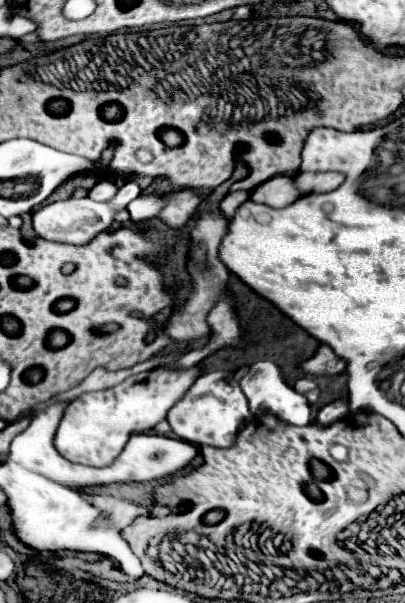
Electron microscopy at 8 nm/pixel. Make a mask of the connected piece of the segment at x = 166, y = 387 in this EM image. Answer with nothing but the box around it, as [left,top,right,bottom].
[55,367,199,467]

